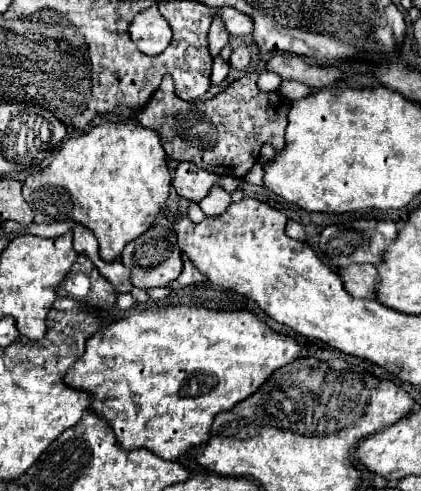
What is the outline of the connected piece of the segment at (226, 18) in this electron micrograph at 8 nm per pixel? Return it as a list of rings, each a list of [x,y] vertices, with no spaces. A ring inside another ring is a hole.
[[[219,8],[221,16],[223,16],[223,22],[225,22],[225,28],[229,30],[229,34],[233,36],[249,36],[253,32],[253,20],[235,10],[235,8]]]

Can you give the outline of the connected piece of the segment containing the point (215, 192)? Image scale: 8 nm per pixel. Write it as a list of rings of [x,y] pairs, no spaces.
[[[213,188],[209,196],[199,202],[205,216],[221,216],[229,204],[231,204],[231,194],[223,192],[221,188]]]

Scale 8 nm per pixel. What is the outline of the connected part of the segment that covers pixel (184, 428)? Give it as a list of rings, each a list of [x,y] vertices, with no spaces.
[[[167,306],[167,308],[151,308],[151,310],[143,310],[139,314],[133,314],[129,318],[123,318],[119,322],[113,322],[109,326],[99,328],[85,344],[85,354],[67,370],[63,382],[69,388],[75,390],[83,390],[87,394],[91,394],[91,412],[95,412],[99,418],[107,420],[115,432],[117,442],[121,444],[123,450],[139,450],[145,448],[157,456],[161,456],[163,460],[177,460],[181,454],[185,454],[189,448],[195,448],[199,444],[207,442],[207,432],[211,430],[211,420],[223,412],[223,408],[231,408],[231,404],[237,404],[239,400],[243,400],[243,396],[251,396],[251,392],[255,392],[255,388],[259,388],[259,384],[263,384],[263,380],[267,380],[267,376],[271,376],[271,372],[275,368],[281,368],[283,364],[289,364],[291,360],[295,360],[301,352],[301,346],[289,338],[289,336],[279,336],[277,332],[269,330],[263,322],[257,320],[255,314],[251,312],[223,312],[223,310],[207,310],[207,308],[197,308],[197,306]]]

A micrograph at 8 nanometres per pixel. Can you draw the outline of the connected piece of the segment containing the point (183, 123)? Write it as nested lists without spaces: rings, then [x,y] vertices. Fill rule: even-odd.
[[[247,72],[211,100],[185,102],[175,96],[171,76],[163,76],[149,106],[143,108],[143,112],[137,112],[139,122],[143,128],[151,128],[161,136],[169,158],[177,162],[193,162],[207,172],[243,178],[259,160],[265,142],[277,152],[285,148],[285,118],[291,108],[291,100],[283,98],[279,92],[259,90],[257,78],[259,72]]]

